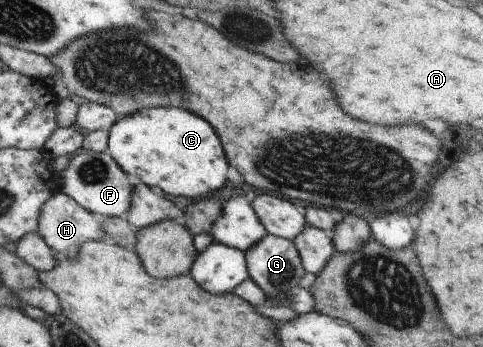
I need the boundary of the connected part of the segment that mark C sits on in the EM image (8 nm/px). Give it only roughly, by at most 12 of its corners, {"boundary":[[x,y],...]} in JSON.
{"boundary":[[179,107],[120,116],[109,152],[136,182],[191,201],[221,191],[215,129]]}

